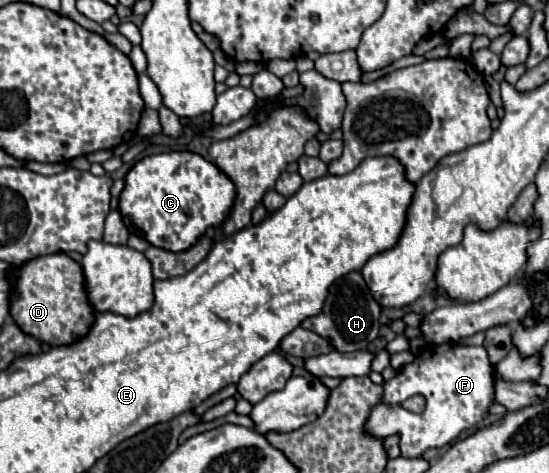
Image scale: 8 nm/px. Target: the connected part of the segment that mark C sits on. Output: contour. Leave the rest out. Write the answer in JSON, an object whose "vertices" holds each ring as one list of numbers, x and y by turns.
{"vertices":[[171,151,171,153,159,153,149,155,141,161,137,161,129,173,125,175,125,187,119,195,119,211,127,225,127,229,133,235,139,235,147,239,151,245,169,249,169,251,185,251,197,242,197,237,207,231,207,227,217,227,227,217,227,211,231,209,231,203,235,199,235,185,219,167,205,161,201,155,191,151]]}

